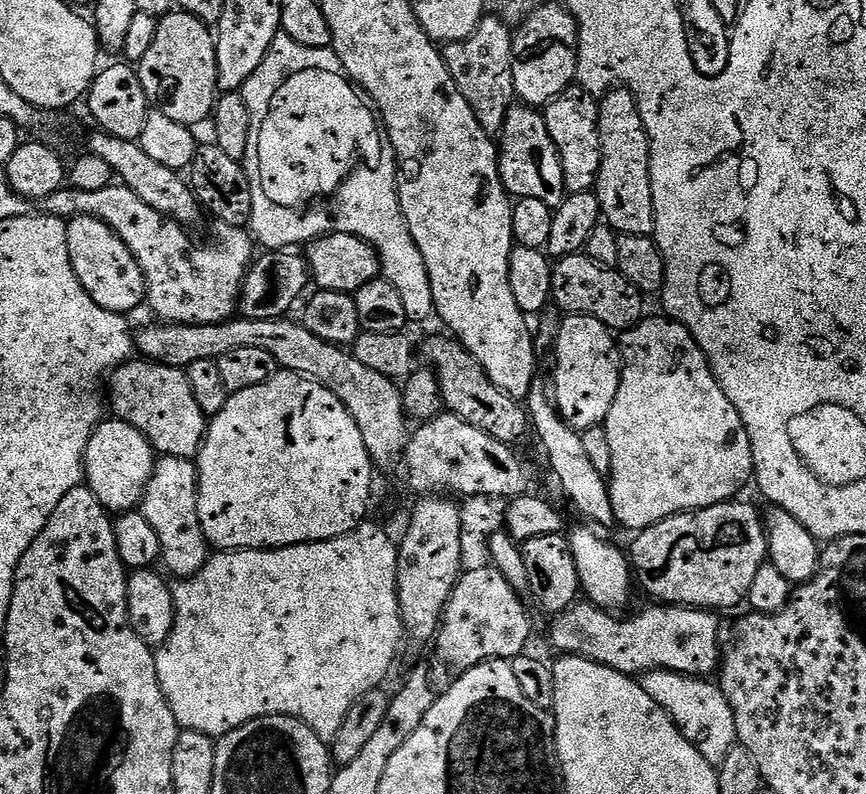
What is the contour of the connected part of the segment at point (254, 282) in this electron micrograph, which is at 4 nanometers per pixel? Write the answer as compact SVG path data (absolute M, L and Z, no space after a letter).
M274 248L260 255L253 259L244 279L244 289L240 291L238 305L239 315L245 320L278 320L287 317L291 313L288 311L296 303L301 303L302 297L310 288L310 273L305 253L292 248Z

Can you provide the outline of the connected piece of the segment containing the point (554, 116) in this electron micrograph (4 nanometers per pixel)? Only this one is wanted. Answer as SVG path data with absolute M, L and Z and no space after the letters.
M573 86L544 105L542 111L546 130L550 130L550 138L554 138L560 155L565 189L569 193L593 191L600 169L600 105L597 97L589 89Z

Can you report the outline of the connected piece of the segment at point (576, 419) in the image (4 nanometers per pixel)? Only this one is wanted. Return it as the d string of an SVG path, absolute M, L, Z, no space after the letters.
M565 315L556 336L555 352L556 369L550 375L550 384L560 417L577 430L603 425L618 394L622 367L613 329L589 316Z

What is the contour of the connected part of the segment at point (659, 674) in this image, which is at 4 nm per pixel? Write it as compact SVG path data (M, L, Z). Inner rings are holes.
M655 668L643 673L638 682L666 714L678 726L678 730L714 766L718 766L730 754L732 748L737 747L736 722L734 710L721 690L719 683L708 678L697 678L695 676L683 676L681 672L671 672L665 668Z

